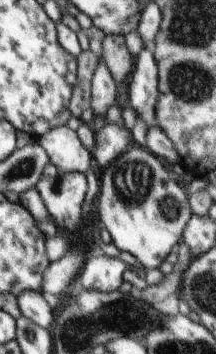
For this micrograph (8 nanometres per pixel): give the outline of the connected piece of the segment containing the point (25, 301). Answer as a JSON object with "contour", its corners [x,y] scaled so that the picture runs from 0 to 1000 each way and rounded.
{"contour":[[[106,822],[79,836],[93,881],[213,929],[245,921],[259,870],[190,822]]]}

